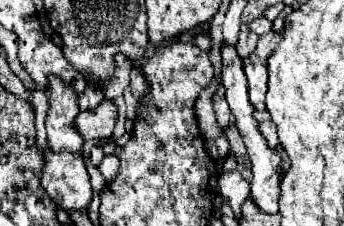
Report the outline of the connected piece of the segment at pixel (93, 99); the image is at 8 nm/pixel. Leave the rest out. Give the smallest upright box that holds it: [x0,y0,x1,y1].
[80,84,104,112]

